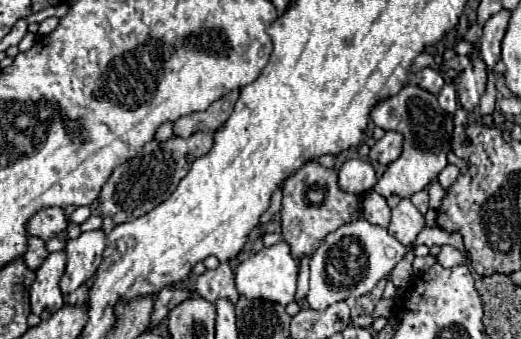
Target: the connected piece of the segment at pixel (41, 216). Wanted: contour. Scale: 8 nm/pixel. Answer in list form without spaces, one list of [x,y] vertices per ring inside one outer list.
[[[47,207],[29,219],[27,231],[29,235],[37,235],[43,241],[49,241],[51,237],[65,231],[67,225],[69,225],[69,219],[61,207]]]

